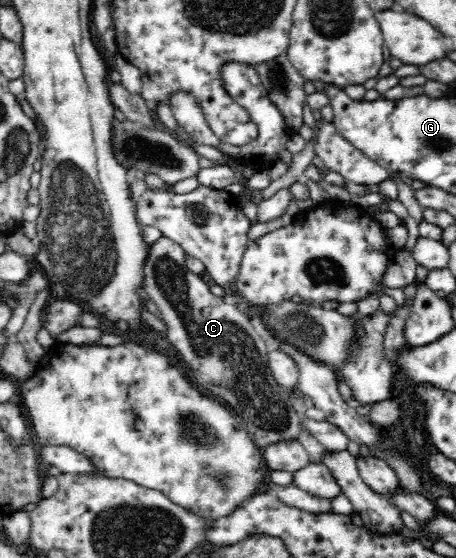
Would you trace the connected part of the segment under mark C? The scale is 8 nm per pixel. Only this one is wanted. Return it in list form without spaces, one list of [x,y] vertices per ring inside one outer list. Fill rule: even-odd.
[[[164,235],[160,236],[159,239],[156,239],[152,245],[149,245],[148,257],[146,261],[144,261],[144,283],[143,283],[143,293],[146,297],[150,298],[152,302],[158,306],[158,311],[166,323],[166,335],[167,340],[178,349],[178,351],[182,354],[182,357],[186,363],[188,363],[188,367],[192,371],[194,371],[194,376],[196,376],[196,381],[194,381],[194,386],[198,388],[203,394],[206,393],[210,399],[217,401],[218,403],[226,403],[228,405],[228,409],[232,407],[232,411],[238,415],[238,419],[242,422],[244,427],[247,429],[247,432],[251,435],[251,438],[255,441],[255,444],[263,449],[265,446],[270,446],[273,443],[285,440],[285,439],[296,439],[298,437],[298,433],[300,431],[301,426],[301,414],[294,410],[294,401],[296,393],[293,390],[286,389],[279,385],[272,376],[268,365],[268,351],[266,350],[266,346],[264,346],[264,341],[260,338],[258,334],[258,330],[252,324],[252,319],[248,316],[247,313],[244,313],[239,307],[236,305],[229,305],[224,302],[222,297],[212,295],[209,290],[208,285],[204,283],[204,281],[198,277],[196,274],[191,274],[187,272],[186,266],[184,266],[185,252],[183,248],[178,244],[173,242],[172,239],[166,237]]]

